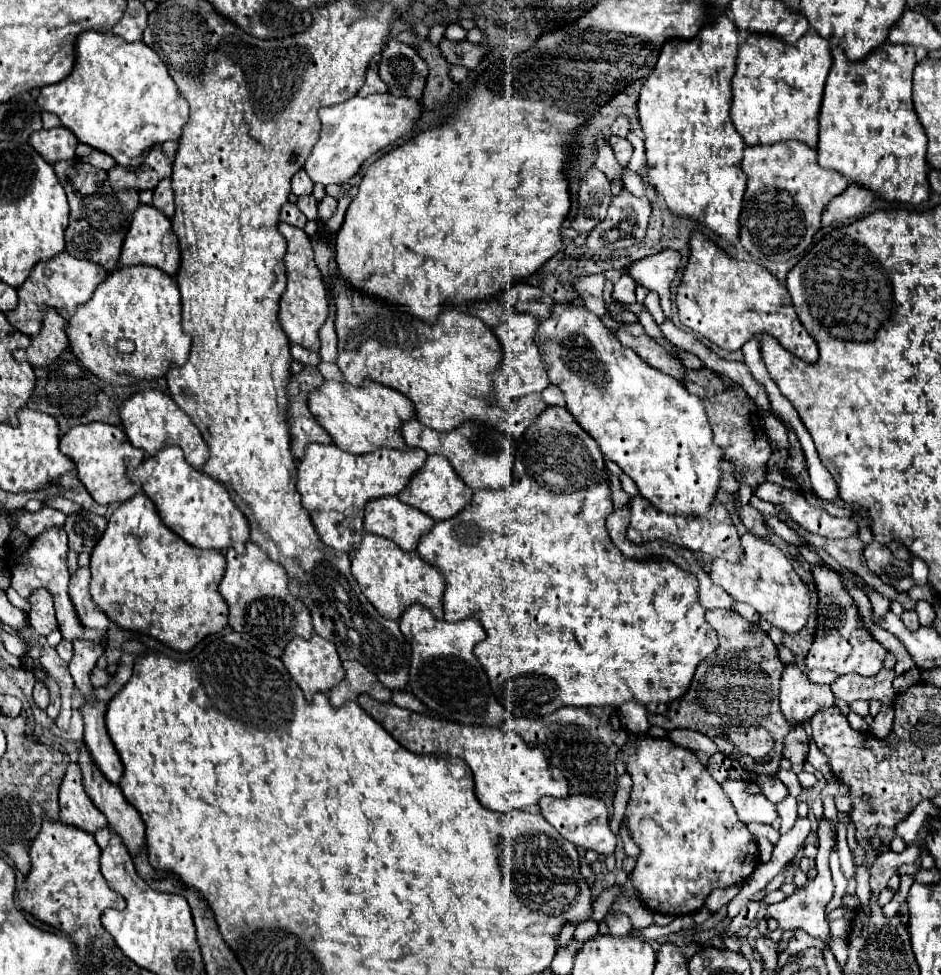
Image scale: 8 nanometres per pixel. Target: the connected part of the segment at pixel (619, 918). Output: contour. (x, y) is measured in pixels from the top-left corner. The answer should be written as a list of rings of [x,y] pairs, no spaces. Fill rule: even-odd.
[[[610,913],[606,915],[604,923],[610,927],[612,935],[628,935],[632,931],[632,923],[624,913]]]

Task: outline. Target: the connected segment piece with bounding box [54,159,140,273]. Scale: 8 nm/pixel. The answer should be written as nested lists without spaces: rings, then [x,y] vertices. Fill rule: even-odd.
[[[70,159],[54,163],[60,185],[66,191],[70,203],[70,225],[66,229],[66,251],[76,259],[86,259],[102,265],[106,271],[114,271],[118,265],[122,241],[132,223],[132,213],[136,211],[138,191],[114,191],[108,183],[106,171],[94,169],[84,161]]]

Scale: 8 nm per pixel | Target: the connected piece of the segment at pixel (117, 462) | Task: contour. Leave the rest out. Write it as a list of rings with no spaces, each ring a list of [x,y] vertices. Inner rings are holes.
[[[86,423],[72,427],[62,439],[60,439],[60,451],[70,457],[76,463],[78,479],[88,489],[92,499],[98,505],[110,505],[110,503],[124,503],[136,493],[140,493],[140,487],[132,483],[126,475],[126,463],[130,455],[134,453],[134,447],[130,445],[126,433],[122,427],[110,425],[110,423]]]

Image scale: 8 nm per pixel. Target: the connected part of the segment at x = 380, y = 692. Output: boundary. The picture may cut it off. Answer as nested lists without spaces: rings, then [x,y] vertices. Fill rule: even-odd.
[[[344,661],[344,671],[346,671],[344,681],[340,681],[328,693],[330,703],[334,707],[342,707],[346,701],[356,701],[358,695],[362,695],[362,693],[366,693],[372,699],[382,701],[382,703],[388,703],[390,701],[392,691],[390,689],[384,689],[382,683],[378,681],[378,677],[374,677],[374,673],[370,673],[358,661]]]

